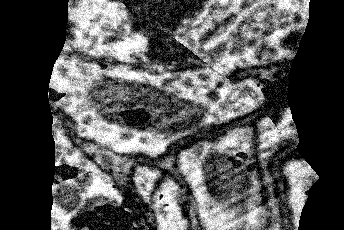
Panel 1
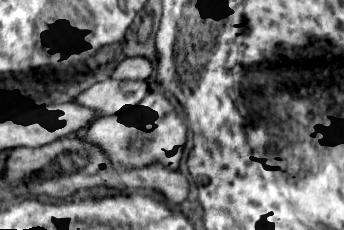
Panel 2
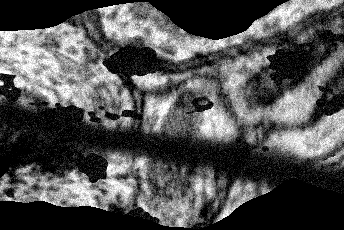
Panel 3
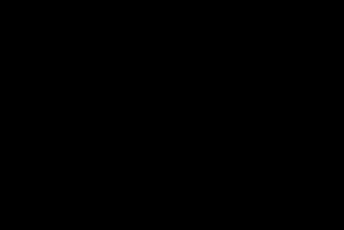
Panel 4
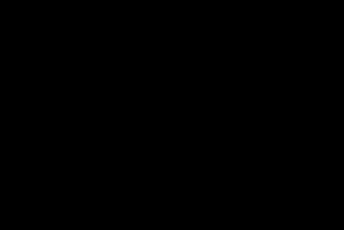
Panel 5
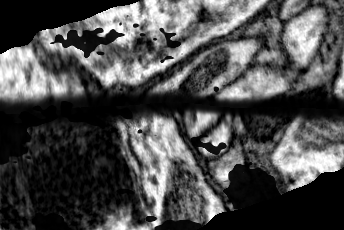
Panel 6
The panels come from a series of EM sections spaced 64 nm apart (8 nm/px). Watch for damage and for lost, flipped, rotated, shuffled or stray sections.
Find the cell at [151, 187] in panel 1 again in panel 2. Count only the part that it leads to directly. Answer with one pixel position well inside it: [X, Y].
[137, 66]

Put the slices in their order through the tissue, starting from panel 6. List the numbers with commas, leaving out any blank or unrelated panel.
6, 2, 3, 1

